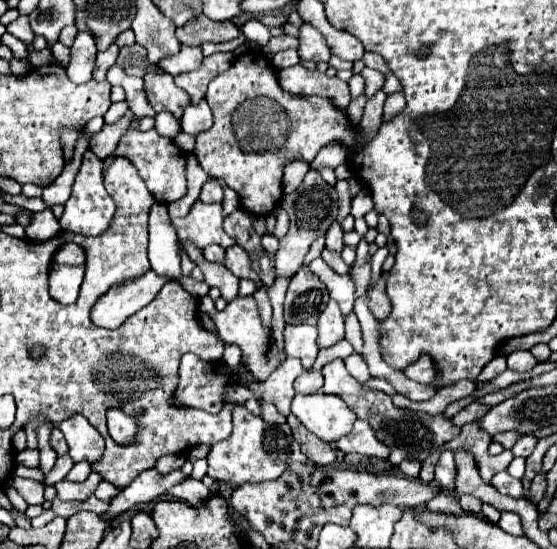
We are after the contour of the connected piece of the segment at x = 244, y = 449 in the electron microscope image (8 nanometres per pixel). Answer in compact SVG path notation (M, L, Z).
M234 405L232 409L232 421L234 431L228 439L218 441L212 445L208 453L208 477L214 481L224 481L232 487L240 487L242 483L258 483L258 481L270 481L276 479L288 465L296 461L306 461L306 455L300 451L300 445L296 443L290 427L284 425L270 425L262 421L260 417L248 413L244 407Z

